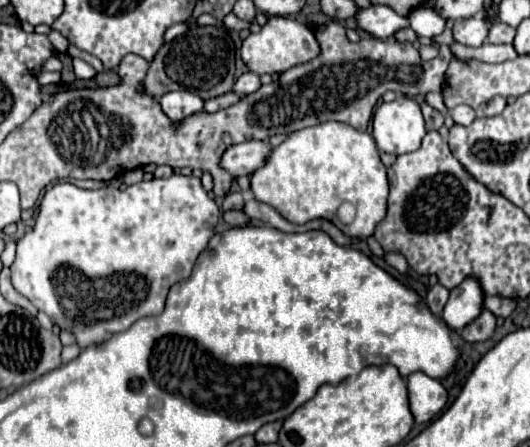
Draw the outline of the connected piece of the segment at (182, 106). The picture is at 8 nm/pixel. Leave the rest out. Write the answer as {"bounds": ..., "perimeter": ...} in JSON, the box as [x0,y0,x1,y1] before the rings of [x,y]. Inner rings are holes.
{"bounds":[161,91,203,123],"perimeter":[[[171,91],[161,97],[161,109],[171,119],[171,123],[179,123],[185,117],[203,111],[203,99],[189,91]]]}

